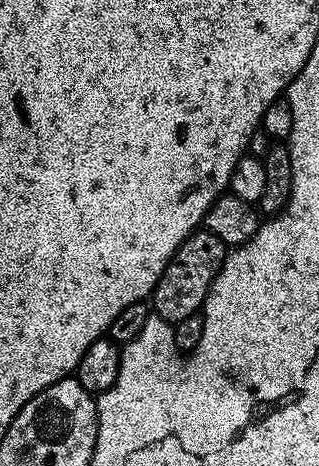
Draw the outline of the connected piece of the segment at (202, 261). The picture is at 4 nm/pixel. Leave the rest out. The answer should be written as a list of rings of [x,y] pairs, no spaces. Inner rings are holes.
[[[199,229],[189,235],[176,249],[176,253],[170,259],[170,264],[164,269],[160,281],[154,286],[152,296],[153,314],[159,315],[164,321],[171,325],[179,325],[185,319],[190,319],[199,314],[202,304],[206,302],[206,294],[210,291],[212,281],[216,273],[222,268],[228,248],[210,231]]]

